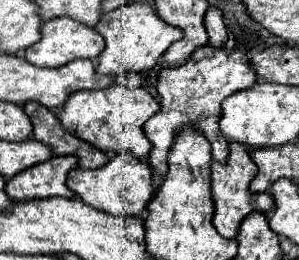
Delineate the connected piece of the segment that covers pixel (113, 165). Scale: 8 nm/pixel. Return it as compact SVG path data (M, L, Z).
M121 152L97 170L73 168L67 176L67 188L95 210L103 210L117 216L139 216L153 196L153 174L149 164L137 160L129 152Z

